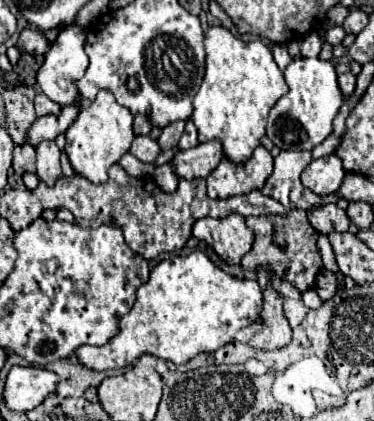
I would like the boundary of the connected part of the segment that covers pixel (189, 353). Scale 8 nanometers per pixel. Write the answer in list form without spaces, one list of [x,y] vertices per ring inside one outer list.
[[[194,251],[186,257],[176,255],[176,257],[160,261],[150,271],[148,281],[136,289],[136,303],[120,319],[120,333],[112,341],[108,341],[102,347],[80,345],[74,351],[74,355],[80,361],[80,365],[84,365],[92,371],[122,369],[126,365],[132,365],[144,353],[150,353],[154,357],[180,365],[198,353],[214,353],[222,345],[230,343],[238,329],[248,327],[258,319],[260,307],[262,307],[262,289],[256,281],[248,281],[248,279],[240,281],[240,279],[230,277],[220,267],[216,267],[202,251]]]

